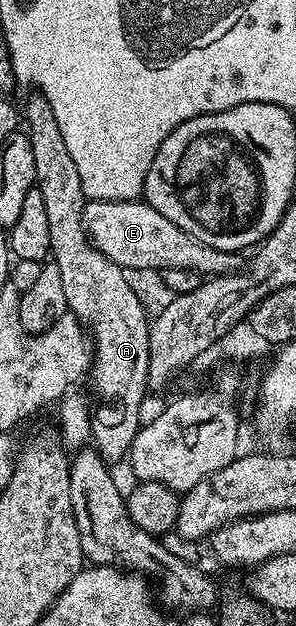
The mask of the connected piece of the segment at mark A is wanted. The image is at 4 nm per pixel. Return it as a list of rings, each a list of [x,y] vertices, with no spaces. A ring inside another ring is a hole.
[[[42,95],[27,105],[26,132],[33,147],[33,167],[37,188],[45,198],[45,211],[49,218],[49,239],[51,240],[50,256],[53,263],[61,271],[61,283],[65,286],[65,299],[68,310],[83,322],[88,334],[93,338],[93,360],[89,370],[91,389],[95,392],[95,401],[99,406],[90,414],[91,437],[94,448],[99,450],[104,461],[112,463],[126,458],[131,452],[131,445],[141,428],[139,408],[143,405],[143,396],[149,393],[147,372],[149,371],[149,316],[143,310],[139,297],[133,286],[127,282],[128,274],[119,268],[99,250],[83,228],[83,206],[85,198],[81,187],[81,175],[77,175],[77,166],[69,155],[69,147],[65,147],[65,139],[61,139],[61,127],[57,127],[57,119],[53,119],[53,107]]]

